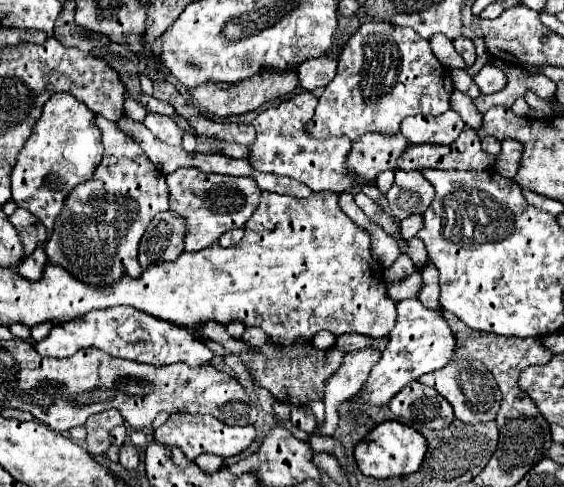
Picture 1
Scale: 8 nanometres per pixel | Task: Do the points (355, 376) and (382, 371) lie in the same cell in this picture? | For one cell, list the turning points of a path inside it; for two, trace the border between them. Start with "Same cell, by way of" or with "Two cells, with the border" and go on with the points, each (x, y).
Two cells, with the border (340, 417), (338, 413), (340, 403), (352, 398), (360, 390), (360, 387), (367, 380), (371, 368), (381, 359), (382, 351)

